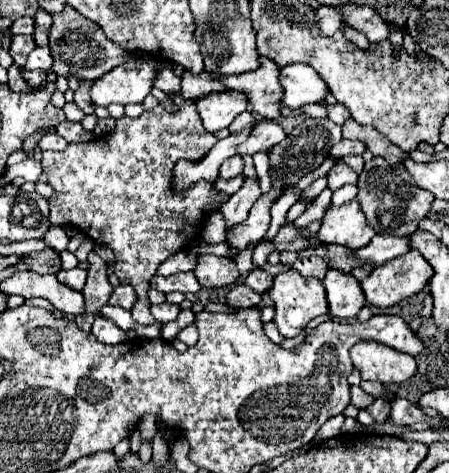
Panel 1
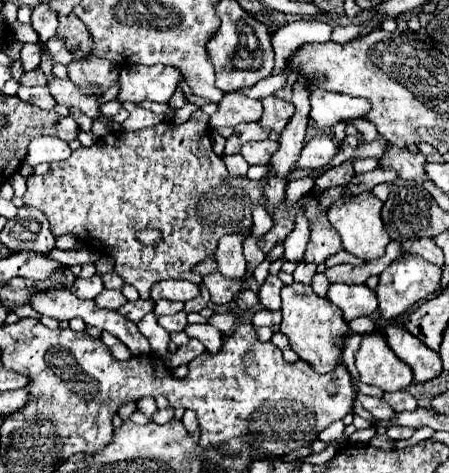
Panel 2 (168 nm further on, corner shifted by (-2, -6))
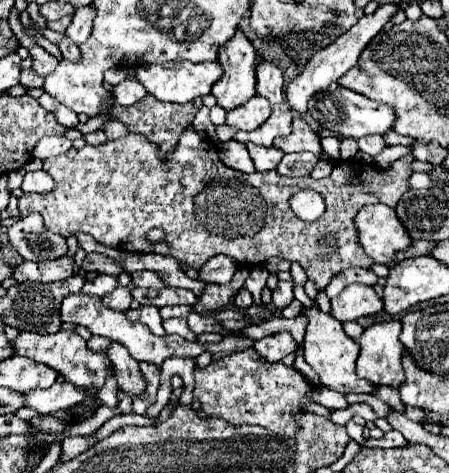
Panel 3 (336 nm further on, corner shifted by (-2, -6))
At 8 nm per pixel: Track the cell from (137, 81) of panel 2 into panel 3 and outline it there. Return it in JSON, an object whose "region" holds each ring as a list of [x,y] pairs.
{"region":[[[173,61],[163,65],[141,65],[137,67],[137,81],[145,85],[145,89],[155,95],[159,101],[169,103],[189,103],[195,97],[203,97],[211,93],[211,87],[215,81],[219,81],[223,75],[221,63],[187,63],[187,61]]]}

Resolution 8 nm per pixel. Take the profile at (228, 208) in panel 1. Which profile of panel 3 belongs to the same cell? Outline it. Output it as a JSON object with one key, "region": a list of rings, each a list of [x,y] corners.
{"region":[[[217,255],[213,259],[209,259],[201,269],[199,269],[199,281],[203,283],[229,283],[231,277],[237,271],[237,261],[227,257],[227,255]]]}

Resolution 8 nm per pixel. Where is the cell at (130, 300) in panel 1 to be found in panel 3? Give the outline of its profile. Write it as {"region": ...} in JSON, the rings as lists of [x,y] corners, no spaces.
{"region":[[[155,307],[129,309],[129,311],[127,311],[127,317],[129,317],[131,321],[141,321],[141,323],[145,323],[147,327],[151,327],[151,331],[153,331],[155,335],[163,335],[163,333],[165,333],[165,331],[163,331],[163,319],[161,319],[161,315],[159,315],[159,309],[155,309]]]}

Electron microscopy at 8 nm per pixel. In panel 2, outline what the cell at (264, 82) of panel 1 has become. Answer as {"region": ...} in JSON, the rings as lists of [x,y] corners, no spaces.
{"region":[[[269,95],[269,97],[263,97],[261,103],[263,103],[265,113],[257,123],[263,129],[271,129],[271,133],[269,133],[271,141],[279,141],[279,135],[281,135],[283,127],[287,125],[287,121],[293,115],[291,101],[285,101],[285,99],[279,99],[275,95]]]}

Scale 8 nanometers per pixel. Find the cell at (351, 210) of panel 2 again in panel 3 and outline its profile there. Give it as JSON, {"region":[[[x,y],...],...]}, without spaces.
{"region":[[[383,203],[365,205],[355,217],[355,225],[359,229],[361,247],[365,249],[365,253],[369,257],[375,259],[375,263],[381,263],[381,265],[393,265],[395,263],[395,253],[409,249],[411,243],[413,243],[413,239],[407,235],[407,229],[399,223],[399,217],[395,215],[395,211],[387,205],[383,205]]]}

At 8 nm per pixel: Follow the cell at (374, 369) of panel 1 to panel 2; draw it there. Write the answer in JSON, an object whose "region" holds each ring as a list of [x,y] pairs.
{"region":[[[367,333],[355,353],[359,381],[375,385],[383,391],[401,391],[413,383],[413,371],[389,351],[387,341],[379,333]]]}

